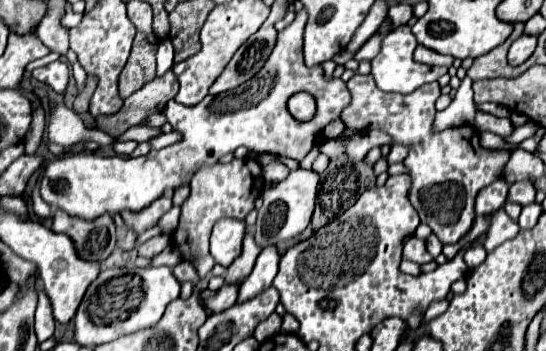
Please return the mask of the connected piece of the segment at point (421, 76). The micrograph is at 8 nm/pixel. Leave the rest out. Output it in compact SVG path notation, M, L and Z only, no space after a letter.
M405 24L391 31L384 38L379 54L371 61L371 74L377 82L377 86L381 86L381 90L385 90L385 92L407 94L407 92L413 92L427 82L441 78L447 72L445 66L427 66L427 64L415 62L413 53L417 47L417 41L412 31L407 32L407 28L411 30L411 27Z

